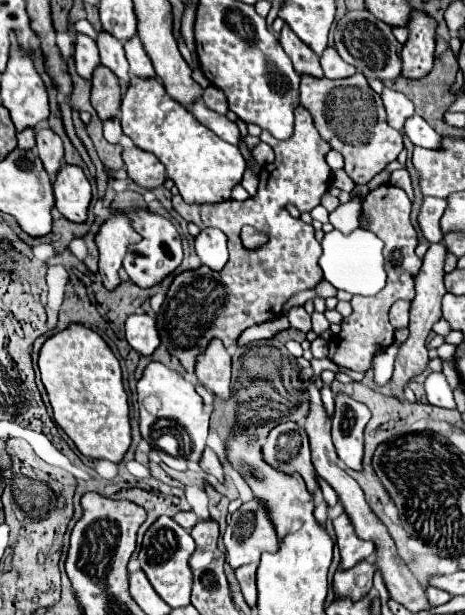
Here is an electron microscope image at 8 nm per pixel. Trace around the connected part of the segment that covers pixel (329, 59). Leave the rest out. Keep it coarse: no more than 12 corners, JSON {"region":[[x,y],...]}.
{"region":[[327,48],[321,56],[325,76],[349,78],[355,66],[343,62],[335,48]]}

